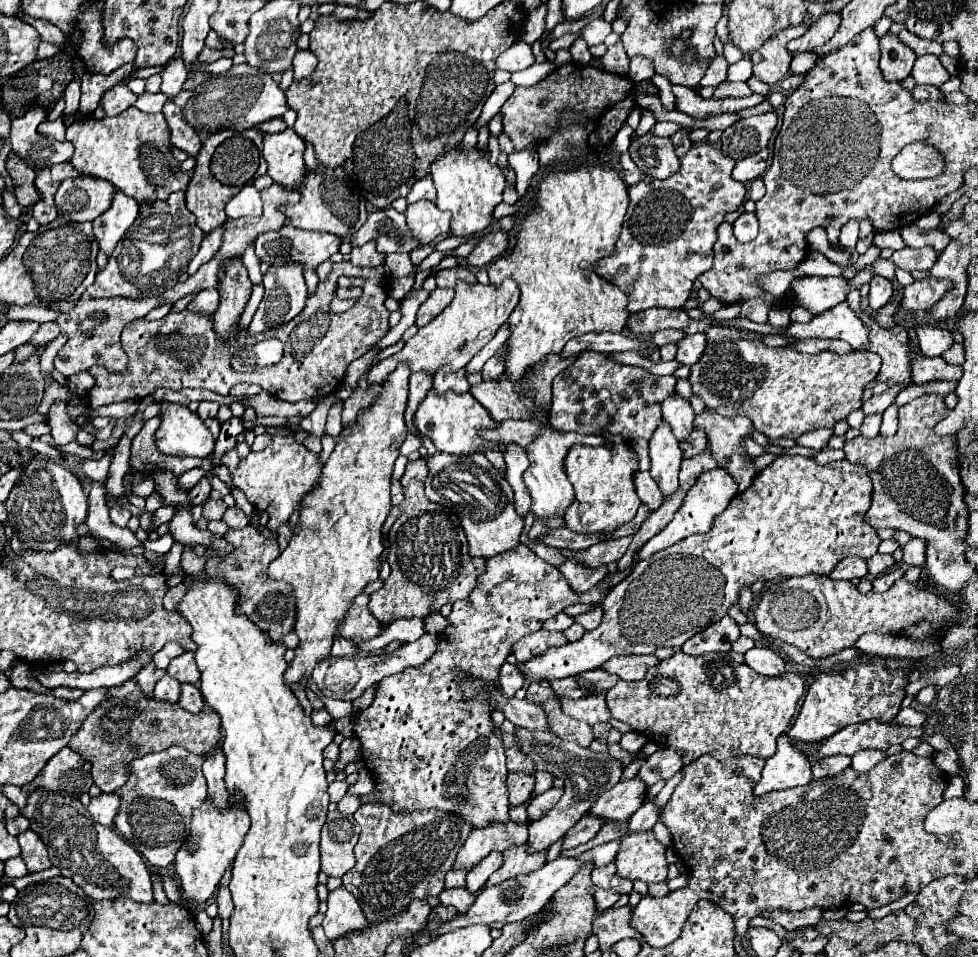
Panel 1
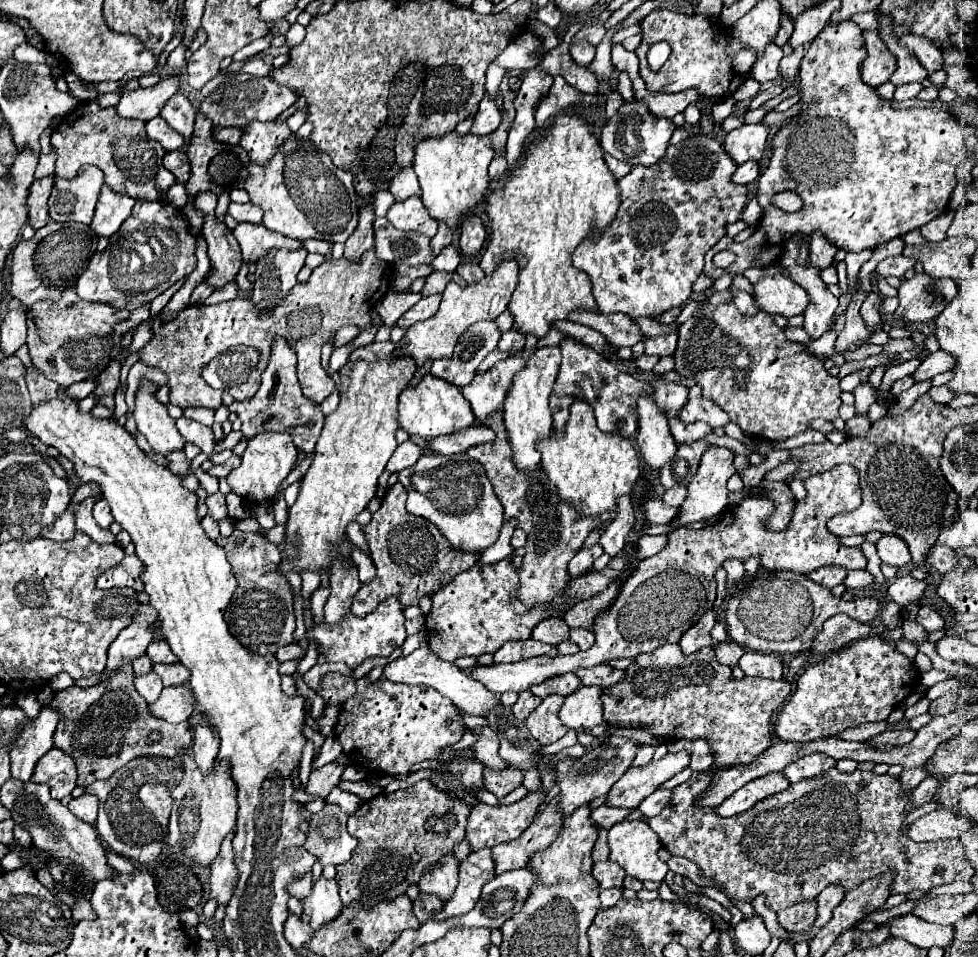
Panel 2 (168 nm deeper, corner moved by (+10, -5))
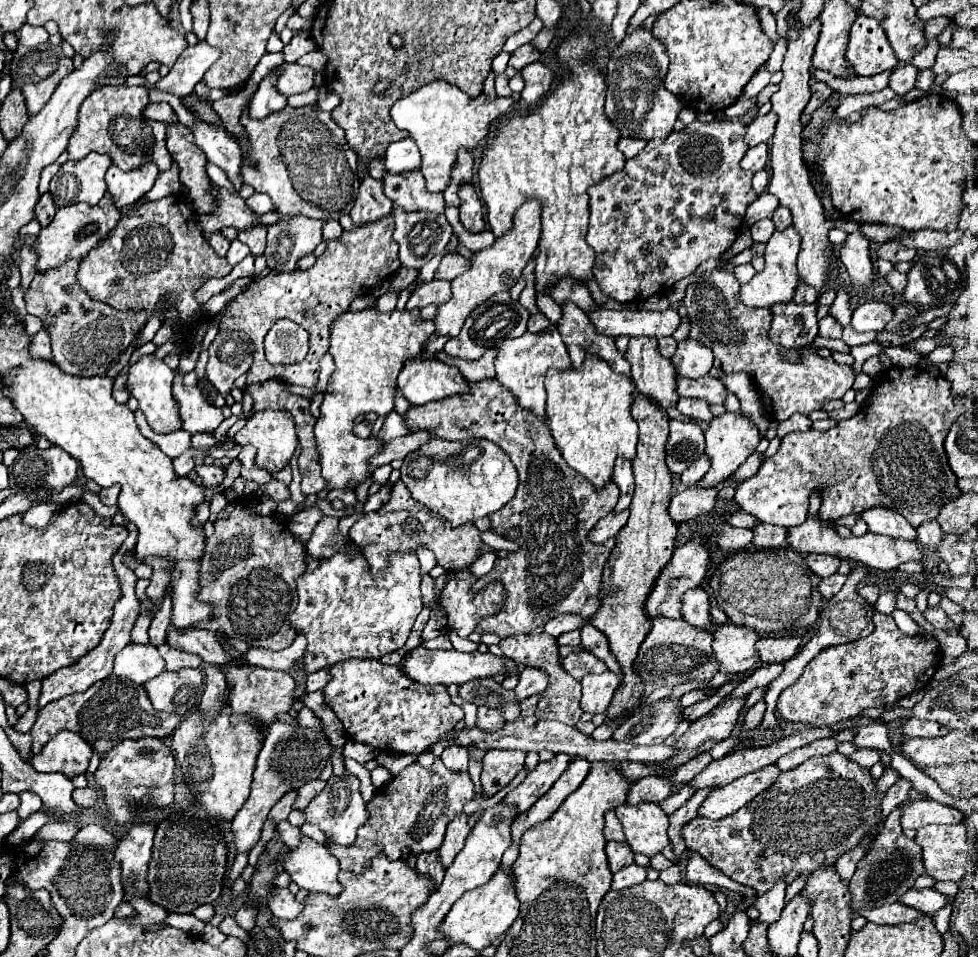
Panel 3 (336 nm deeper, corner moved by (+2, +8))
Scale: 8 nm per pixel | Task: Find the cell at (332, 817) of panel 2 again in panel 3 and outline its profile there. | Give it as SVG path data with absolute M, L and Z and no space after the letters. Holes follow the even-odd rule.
M345 772L343 776L331 776L325 790L317 798L313 798L313 802L309 802L309 806L303 810L303 816L305 822L317 824L329 836L331 842L341 846L351 846L357 838L357 830L369 818L365 810L365 802L359 794L359 780L349 772Z

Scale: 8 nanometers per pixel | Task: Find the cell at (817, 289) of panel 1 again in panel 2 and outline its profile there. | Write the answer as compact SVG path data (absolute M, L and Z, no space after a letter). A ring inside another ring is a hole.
M779 263L763 267L761 279L753 285L753 301L759 311L783 317L801 315L805 311L805 303L809 303L805 289L779 273Z

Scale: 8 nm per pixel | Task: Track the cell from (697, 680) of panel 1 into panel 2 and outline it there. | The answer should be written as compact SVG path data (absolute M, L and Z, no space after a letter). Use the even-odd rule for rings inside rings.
M665 643L653 653L641 653L625 669L623 681L613 685L609 693L603 693L603 719L607 723L621 723L625 727L645 725L649 733L659 739L697 739L707 737L709 745L715 749L715 765L733 767L751 763L771 745L769 723L777 707L783 705L791 691L791 685L783 679L771 681L763 677L743 677L741 681L731 681L731 669L717 663L715 651L703 647L691 655L683 655L677 643Z

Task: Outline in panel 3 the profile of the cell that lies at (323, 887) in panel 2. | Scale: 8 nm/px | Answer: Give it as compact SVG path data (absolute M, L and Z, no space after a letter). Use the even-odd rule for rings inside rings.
M303 836L301 844L285 856L283 864L299 888L329 896L341 894L341 882L337 880L341 868L327 846Z

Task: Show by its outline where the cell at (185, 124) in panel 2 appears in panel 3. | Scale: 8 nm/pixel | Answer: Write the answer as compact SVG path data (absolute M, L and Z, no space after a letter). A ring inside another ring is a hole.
M195 118L195 124L191 126L191 132L195 136L195 144L205 152L207 160L223 168L233 182L237 190L243 186L241 178L241 148L233 140L233 136L223 126L207 124L201 118Z

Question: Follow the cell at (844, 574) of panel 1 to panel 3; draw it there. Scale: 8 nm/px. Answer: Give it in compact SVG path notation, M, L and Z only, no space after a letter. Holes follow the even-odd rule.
M807 554L805 560L807 560L809 568L821 578L827 578L827 576L835 574L841 566L841 558L829 556L829 554Z

